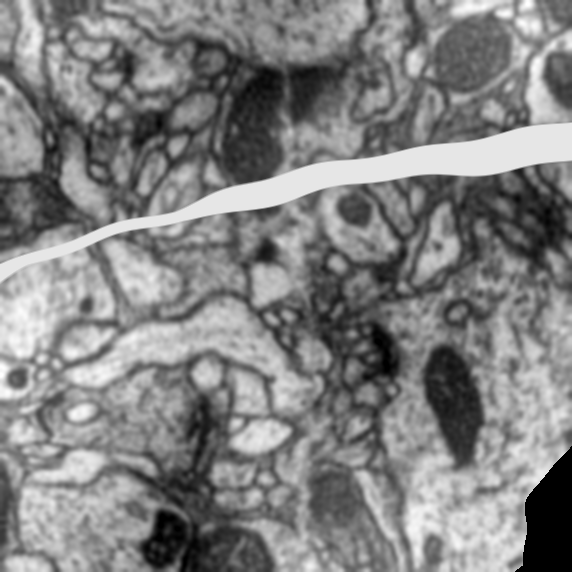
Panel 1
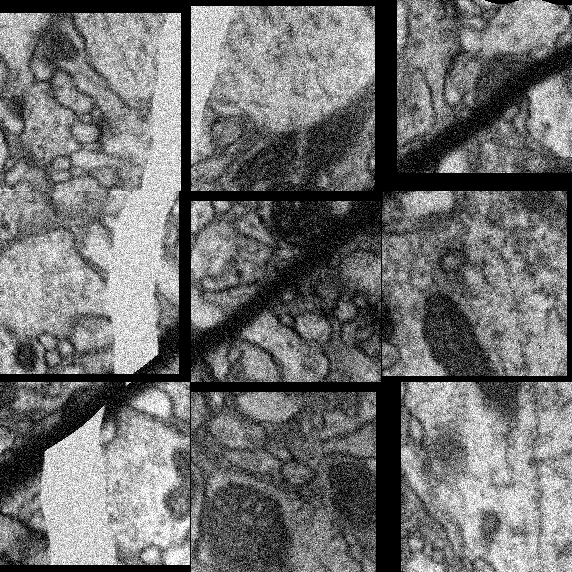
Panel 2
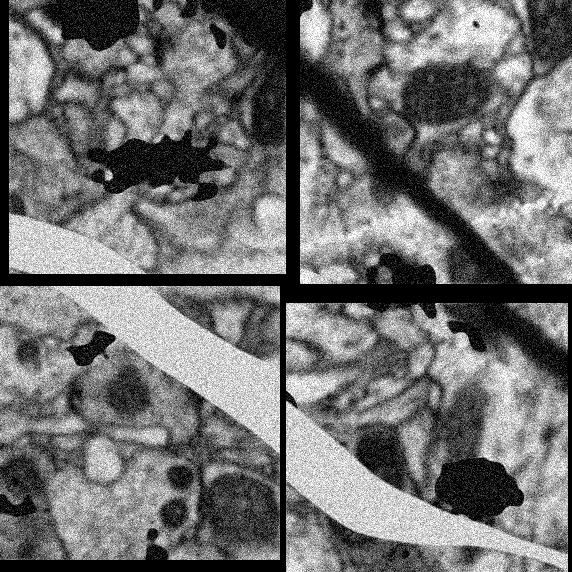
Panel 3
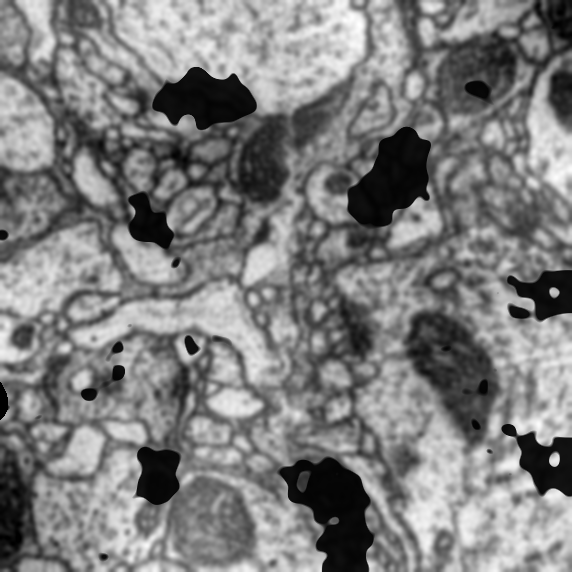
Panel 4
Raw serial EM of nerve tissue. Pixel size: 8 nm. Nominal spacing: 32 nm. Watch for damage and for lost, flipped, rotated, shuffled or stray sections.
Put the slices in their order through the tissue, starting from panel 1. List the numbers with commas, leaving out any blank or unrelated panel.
1, 4, 2, 3

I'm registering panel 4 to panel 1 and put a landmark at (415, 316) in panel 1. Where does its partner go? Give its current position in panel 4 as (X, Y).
(390, 283)

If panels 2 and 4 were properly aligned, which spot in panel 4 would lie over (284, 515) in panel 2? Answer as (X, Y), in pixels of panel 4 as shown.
(246, 504)

